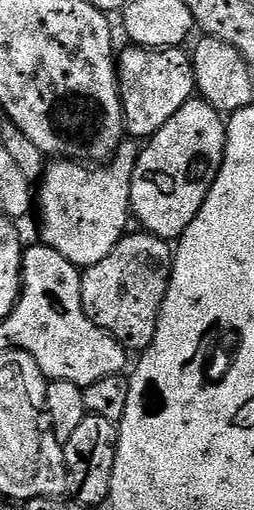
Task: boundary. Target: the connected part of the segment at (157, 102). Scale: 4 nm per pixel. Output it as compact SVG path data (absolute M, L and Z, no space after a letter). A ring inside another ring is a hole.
M130 45L117 55L119 90L123 96L125 131L136 141L146 141L163 128L165 121L196 94L195 65L182 46L148 49Z

